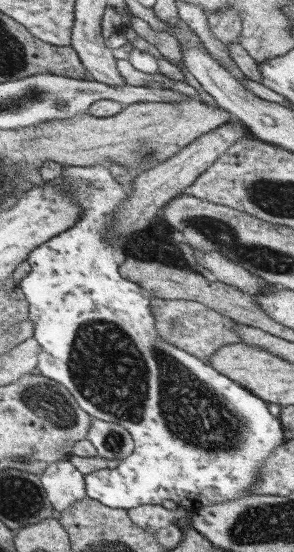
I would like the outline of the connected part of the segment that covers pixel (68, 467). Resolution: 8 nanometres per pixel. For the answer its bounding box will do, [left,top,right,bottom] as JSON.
[39,460,89,512]

